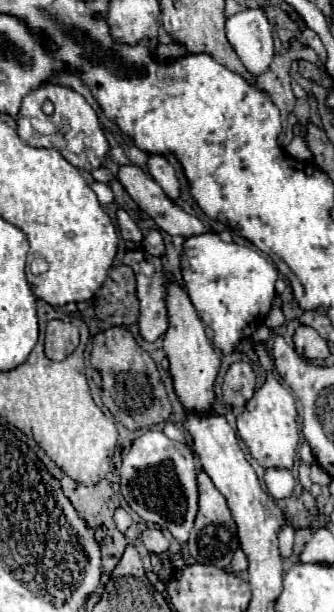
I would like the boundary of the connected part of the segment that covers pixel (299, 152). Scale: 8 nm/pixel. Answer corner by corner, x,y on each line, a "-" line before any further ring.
296,132
296,134
294,134
294,138
292,138
292,142
288,144
286,152
288,152
292,158
296,158
296,160
306,160
306,162
312,160
312,152
310,152
310,148
308,148
302,132

